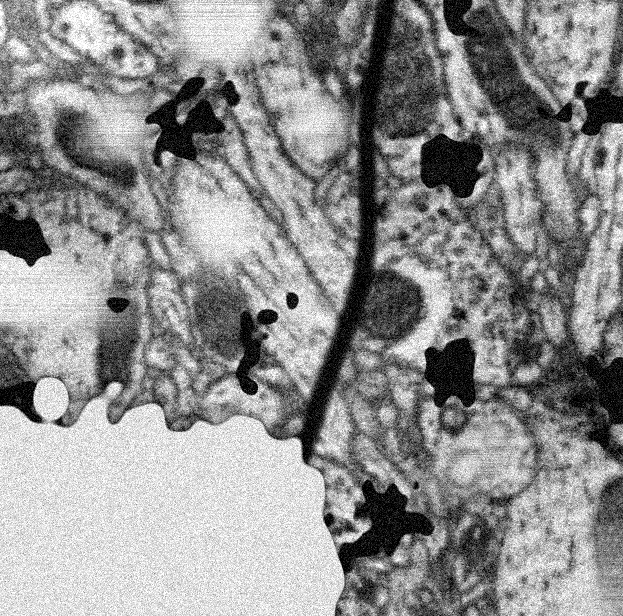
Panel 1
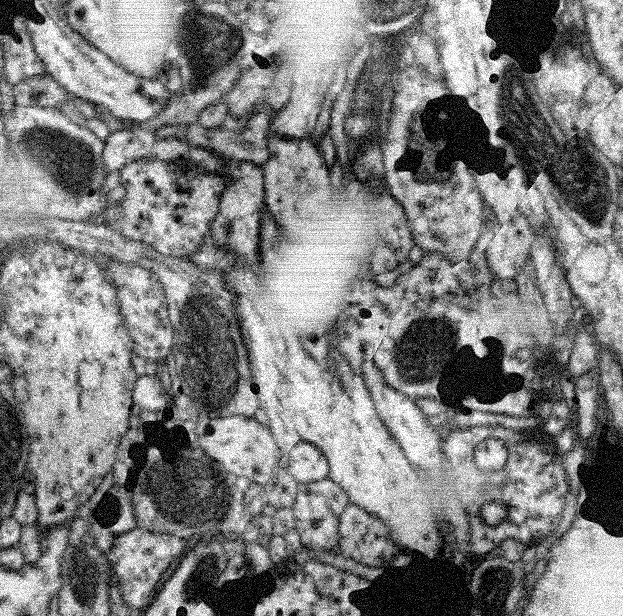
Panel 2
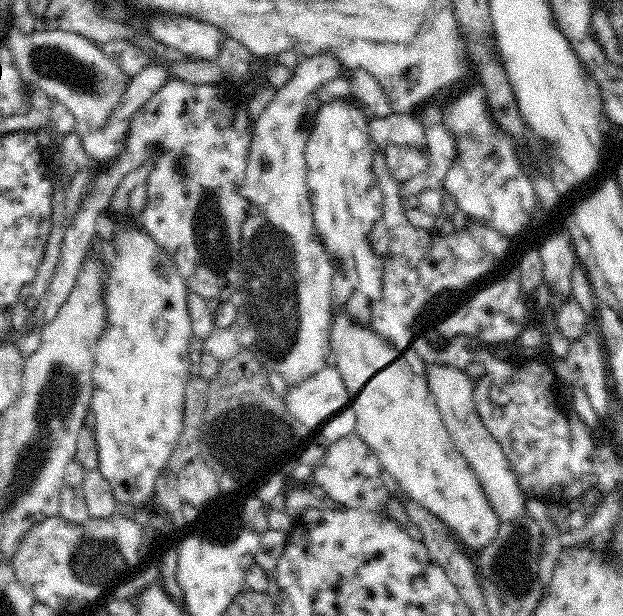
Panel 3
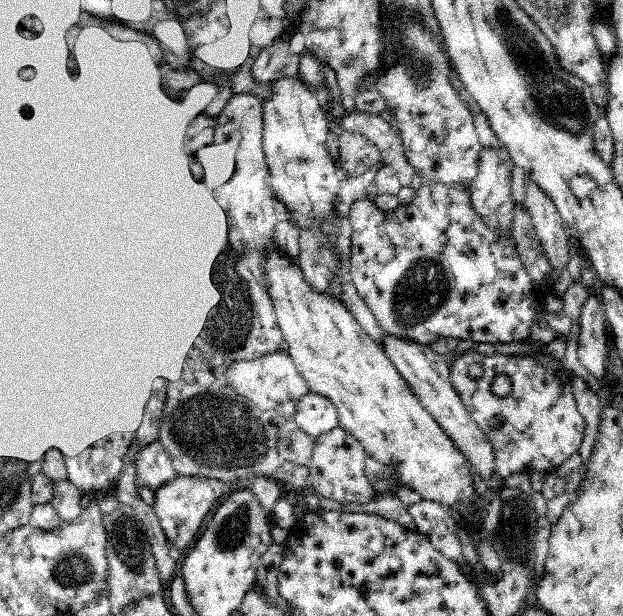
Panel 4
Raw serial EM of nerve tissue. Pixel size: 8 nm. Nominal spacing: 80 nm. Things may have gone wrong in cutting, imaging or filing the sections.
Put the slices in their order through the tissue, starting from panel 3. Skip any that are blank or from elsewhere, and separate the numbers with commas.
3, 4, 2, 1

